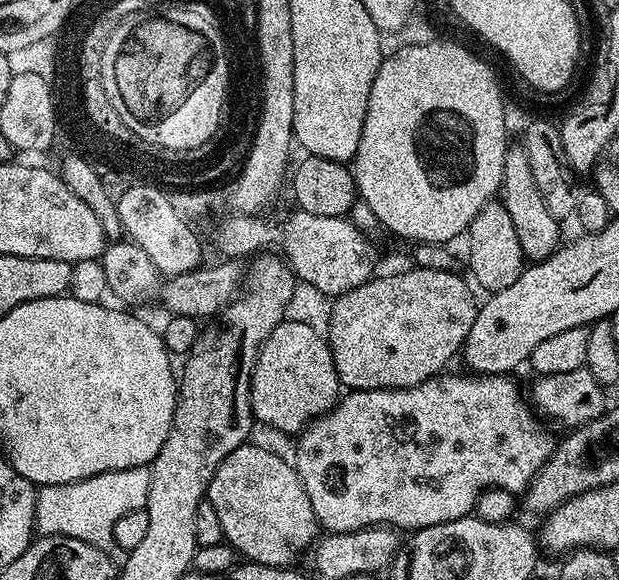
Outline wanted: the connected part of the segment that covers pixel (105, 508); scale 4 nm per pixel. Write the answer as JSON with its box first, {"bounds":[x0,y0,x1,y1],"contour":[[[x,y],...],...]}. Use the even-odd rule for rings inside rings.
{"bounds":[36,466,150,550],"contour":[[[131,466],[125,470],[107,470],[98,476],[70,484],[41,486],[36,492],[36,529],[41,535],[61,534],[86,540],[94,548],[116,550],[114,524],[126,512],[143,510],[148,504],[150,469],[148,466]]]}

